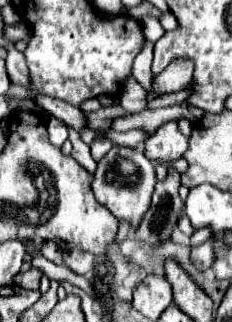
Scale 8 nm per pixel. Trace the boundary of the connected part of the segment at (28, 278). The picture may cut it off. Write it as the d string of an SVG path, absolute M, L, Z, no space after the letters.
M31 267L29 271L25 271L25 273L19 273L17 275L17 285L21 285L21 287L25 287L25 289L39 289L39 279L43 277L43 271L41 269L35 269L35 267Z

